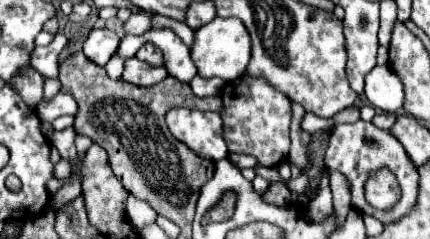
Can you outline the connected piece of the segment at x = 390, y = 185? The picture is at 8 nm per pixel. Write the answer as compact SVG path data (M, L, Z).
M386 167L370 173L364 189L368 203L376 209L388 209L388 205L394 205L396 197L400 197L396 177Z

